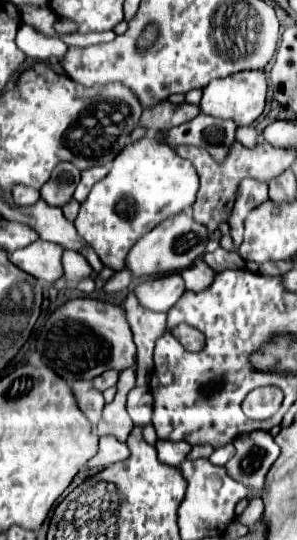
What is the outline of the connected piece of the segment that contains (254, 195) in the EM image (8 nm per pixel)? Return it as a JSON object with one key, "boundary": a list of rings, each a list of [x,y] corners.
{"boundary":[[[243,180],[241,182],[239,198],[237,198],[237,202],[233,206],[233,212],[231,212],[231,218],[229,218],[231,238],[233,238],[235,250],[243,242],[243,222],[245,222],[247,214],[251,212],[251,208],[257,208],[259,204],[263,204],[267,200],[269,200],[267,184],[261,184],[257,180]]]}

